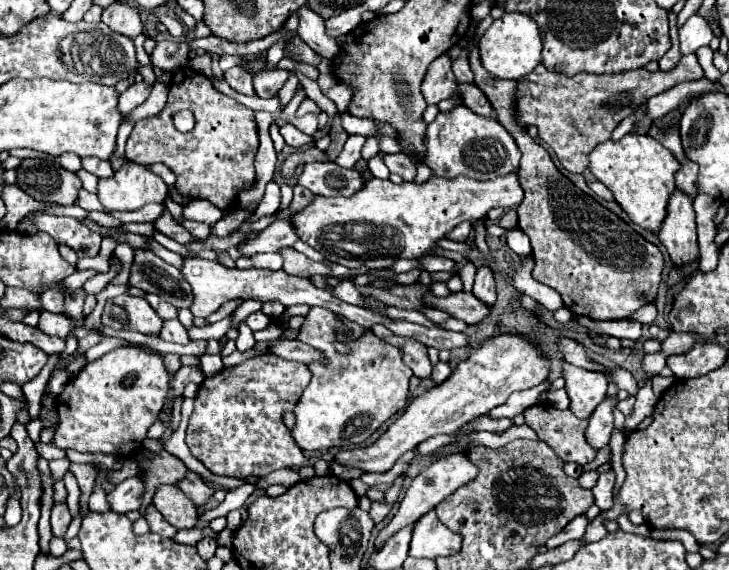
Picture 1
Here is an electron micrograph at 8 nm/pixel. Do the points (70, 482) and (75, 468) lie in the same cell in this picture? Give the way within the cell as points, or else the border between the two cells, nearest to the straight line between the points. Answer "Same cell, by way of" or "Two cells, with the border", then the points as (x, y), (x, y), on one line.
Two cells, with the border (69, 471), (72, 472), (76, 477), (82, 493), (79, 499), (80, 513)

